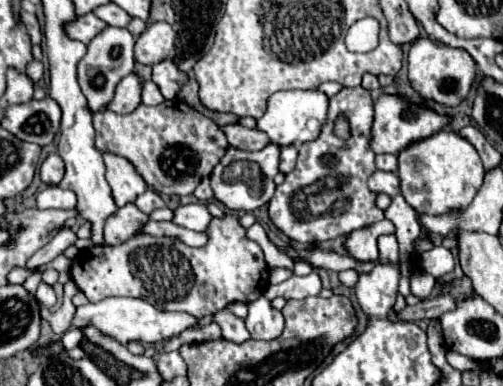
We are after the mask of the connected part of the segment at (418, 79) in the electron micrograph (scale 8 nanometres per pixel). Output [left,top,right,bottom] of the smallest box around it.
[408,38,476,106]

